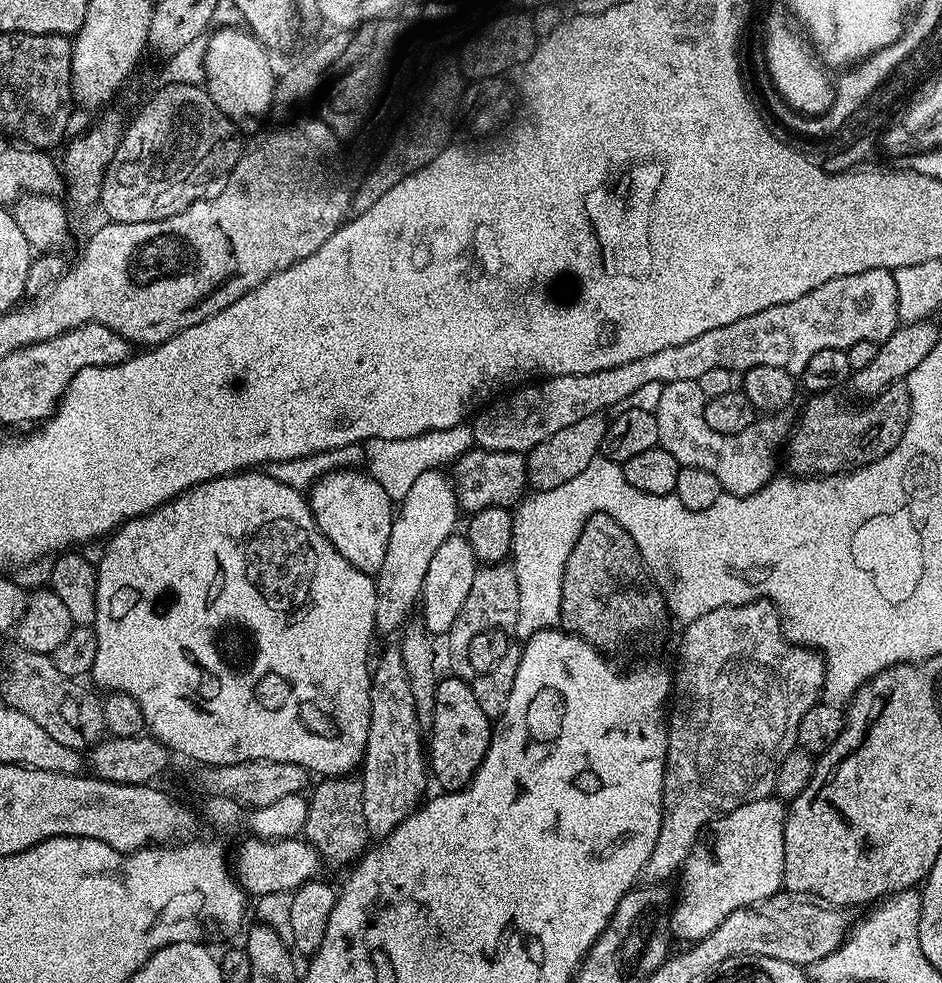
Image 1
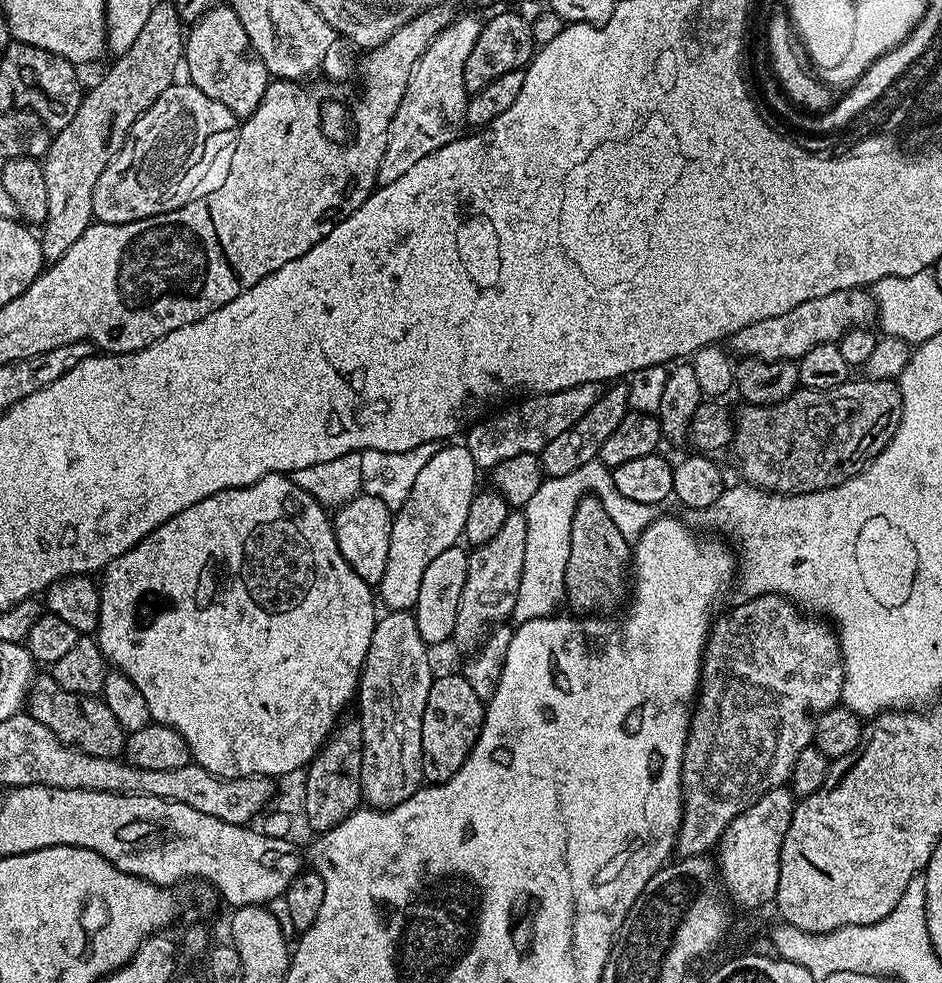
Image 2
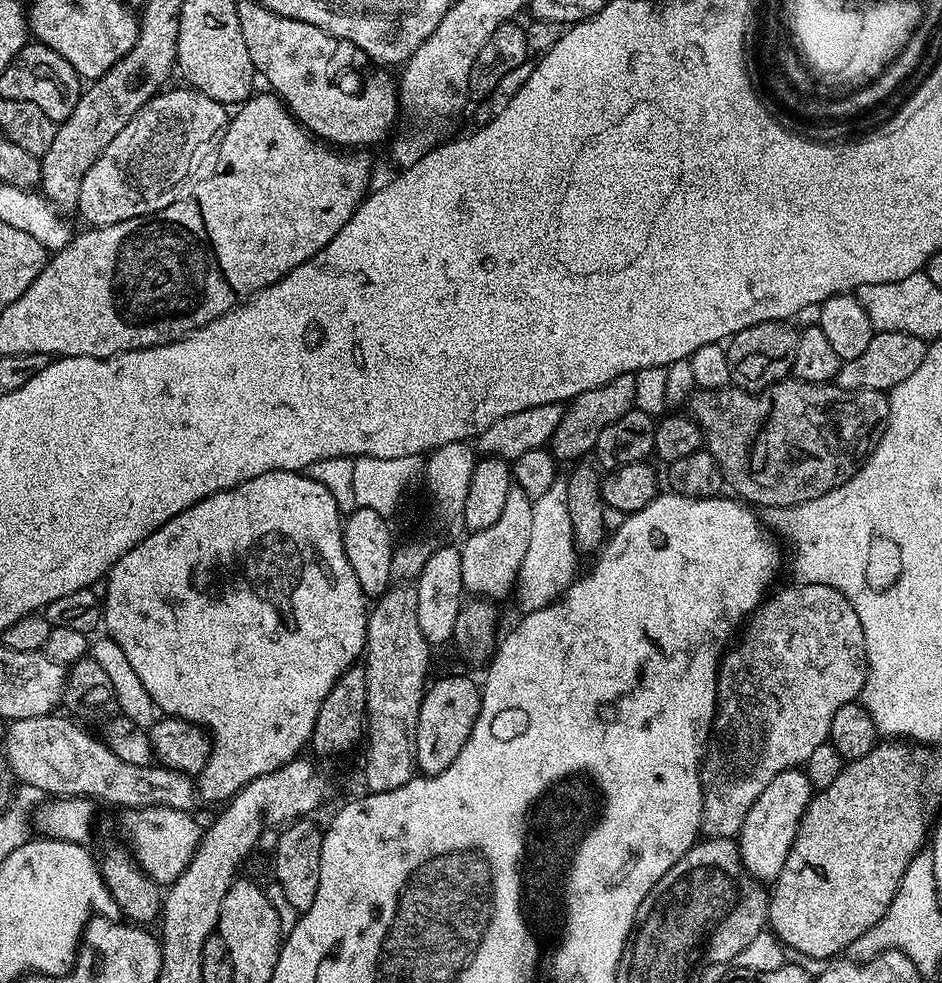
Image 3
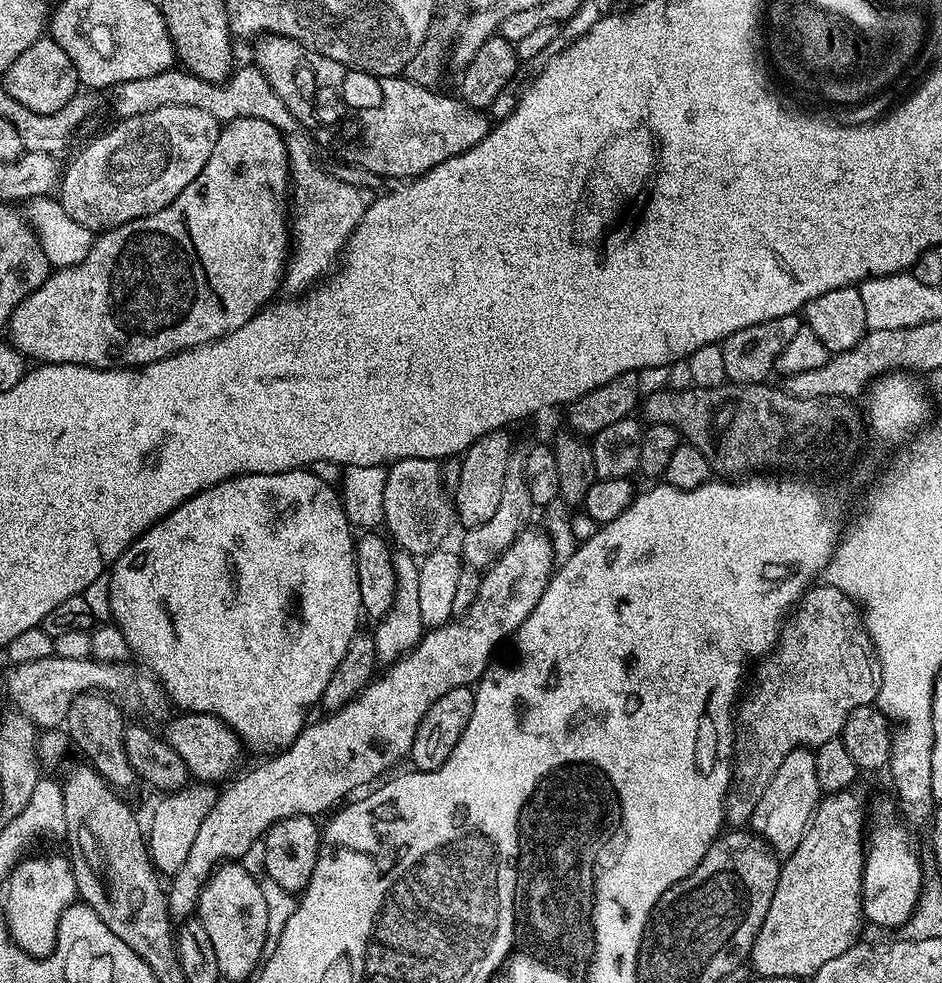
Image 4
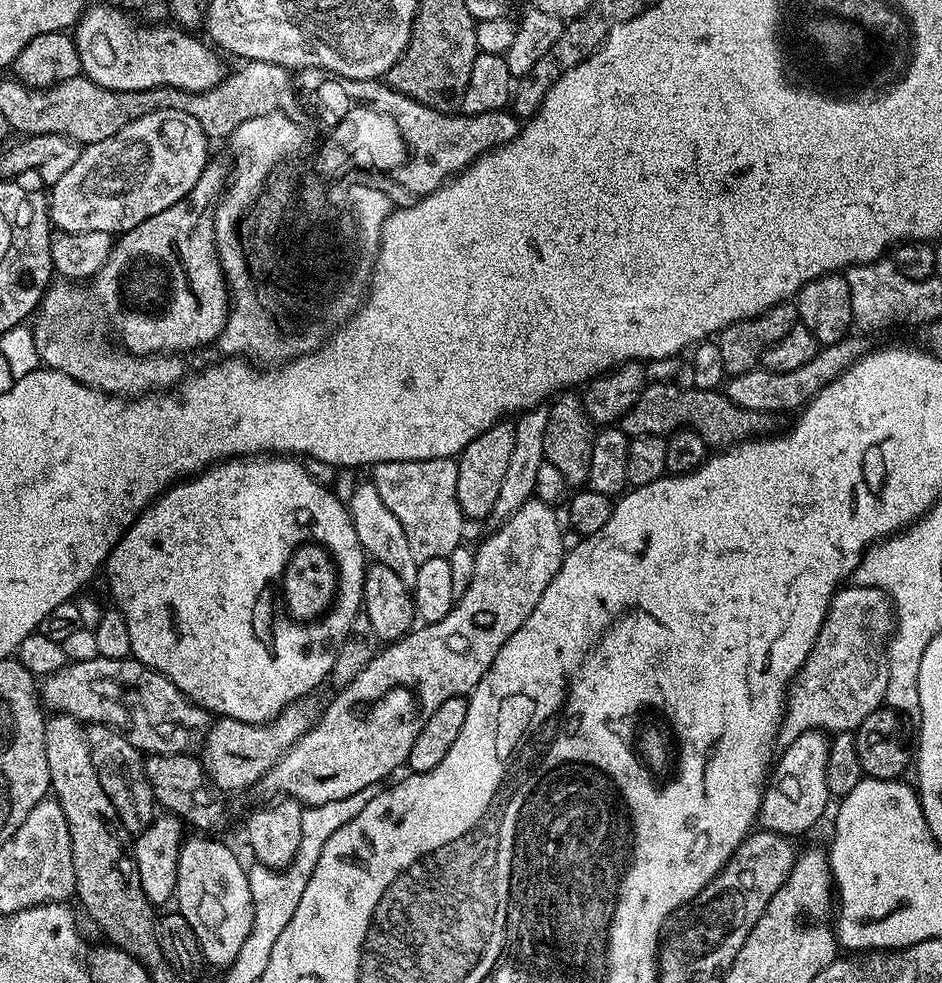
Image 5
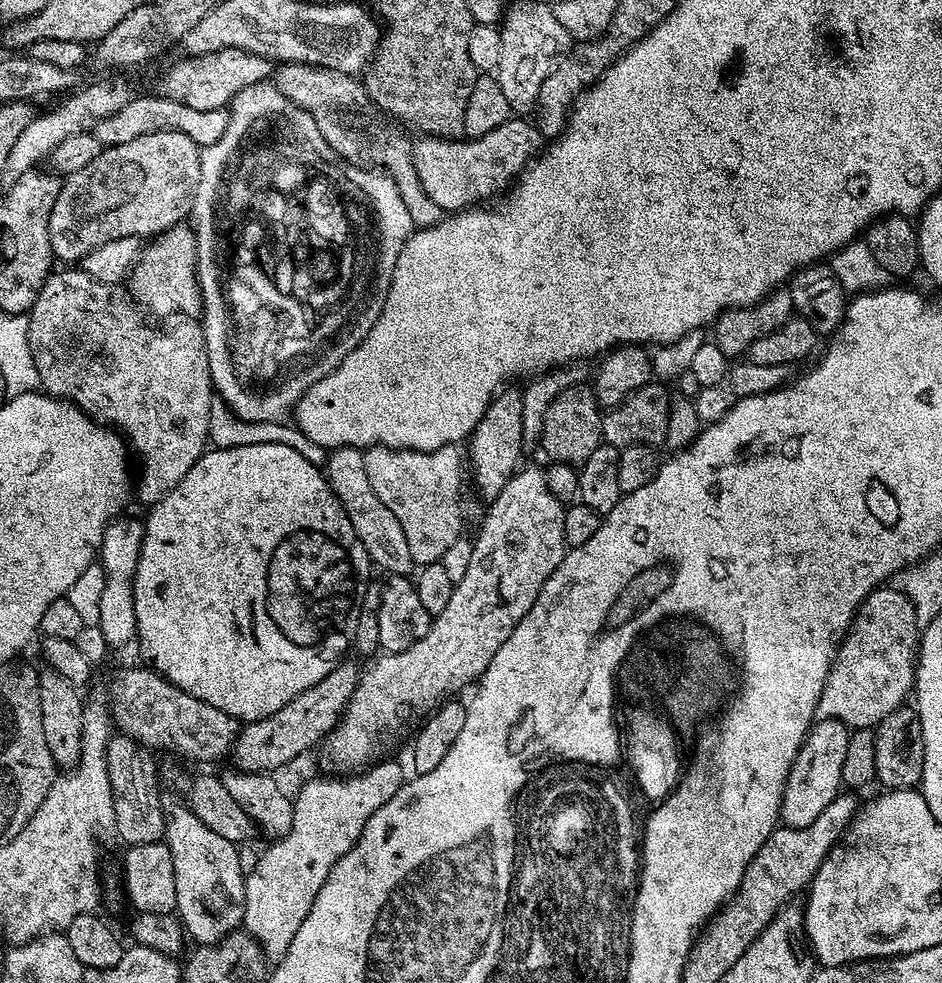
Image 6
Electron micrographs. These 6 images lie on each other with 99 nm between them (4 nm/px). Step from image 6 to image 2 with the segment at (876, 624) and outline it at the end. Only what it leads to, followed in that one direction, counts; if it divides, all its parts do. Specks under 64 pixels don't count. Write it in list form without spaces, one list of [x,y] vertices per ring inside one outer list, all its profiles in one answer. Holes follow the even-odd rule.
[[[773,592],[765,596],[756,596],[752,600],[740,602],[737,608],[730,609],[725,616],[717,615],[713,619],[712,627],[708,633],[708,644],[704,647],[698,699],[692,710],[692,721],[688,727],[688,741],[684,747],[684,757],[682,758],[684,813],[682,814],[680,829],[676,835],[674,852],[677,857],[702,856],[711,853],[719,845],[726,826],[730,826],[730,822],[734,818],[738,818],[738,814],[742,814],[742,810],[754,806],[754,802],[758,802],[758,798],[762,798],[762,794],[766,794],[775,788],[785,787],[789,783],[799,760],[799,754],[813,743],[817,718],[826,714],[826,710],[835,708],[841,703],[840,695],[842,694],[843,681],[844,655],[840,649],[837,629],[827,619],[805,614],[786,596],[775,596]]]

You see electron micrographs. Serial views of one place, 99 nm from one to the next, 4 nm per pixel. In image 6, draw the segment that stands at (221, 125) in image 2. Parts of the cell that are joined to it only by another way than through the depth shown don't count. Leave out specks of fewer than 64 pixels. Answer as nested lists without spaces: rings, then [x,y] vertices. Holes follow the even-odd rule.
[[[157,128],[155,132],[130,138],[130,142],[105,147],[89,164],[81,166],[61,183],[48,223],[53,253],[57,257],[72,256],[75,252],[83,254],[105,240],[127,236],[150,238],[174,224],[178,218],[176,211],[183,204],[185,207],[196,187],[201,149],[189,136],[172,128]]]

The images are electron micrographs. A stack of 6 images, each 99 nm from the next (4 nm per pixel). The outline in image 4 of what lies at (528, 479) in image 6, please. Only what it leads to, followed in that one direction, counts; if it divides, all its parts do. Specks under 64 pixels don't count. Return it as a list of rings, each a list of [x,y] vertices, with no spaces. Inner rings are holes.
[[[525,527],[516,541],[497,560],[488,565],[478,588],[478,596],[464,616],[452,618],[440,628],[427,629],[421,636],[419,644],[405,656],[394,661],[385,671],[388,672],[385,676],[377,675],[355,698],[346,702],[346,706],[342,706],[337,712],[328,712],[325,720],[320,720],[317,724],[309,723],[289,748],[269,755],[265,759],[268,760],[265,764],[250,769],[245,776],[237,775],[227,785],[229,788],[217,795],[210,814],[202,818],[202,826],[198,829],[193,844],[190,845],[190,854],[186,854],[186,862],[182,862],[182,870],[175,872],[167,885],[168,911],[173,917],[191,917],[196,912],[196,903],[200,900],[204,883],[209,880],[212,873],[225,862],[236,862],[244,858],[240,856],[246,855],[255,844],[257,847],[264,834],[278,821],[290,818],[292,815],[316,818],[320,816],[319,812],[331,813],[341,802],[359,793],[361,791],[359,788],[363,784],[371,785],[379,781],[385,775],[383,772],[395,760],[400,760],[403,756],[405,759],[411,753],[414,734],[418,734],[418,726],[426,710],[430,710],[430,706],[434,706],[434,702],[438,702],[442,694],[447,694],[455,688],[467,688],[479,681],[484,671],[488,669],[490,661],[497,655],[496,647],[503,640],[505,643],[515,634],[518,626],[526,622],[530,610],[538,606],[548,581],[552,579],[554,571],[552,543],[543,527],[532,527]]]

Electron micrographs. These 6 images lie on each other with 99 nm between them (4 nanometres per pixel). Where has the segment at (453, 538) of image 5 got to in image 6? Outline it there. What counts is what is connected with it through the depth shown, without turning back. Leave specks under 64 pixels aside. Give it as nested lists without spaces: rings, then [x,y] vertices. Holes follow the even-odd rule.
[[[448,445],[430,452],[389,450],[377,446],[363,455],[368,480],[378,498],[394,514],[394,518],[398,519],[398,524],[406,537],[412,561],[419,567],[441,561],[444,552],[461,537],[462,516],[458,490],[462,472],[461,464],[463,466],[464,462],[461,451],[460,454],[458,451],[460,450],[455,445]]]

